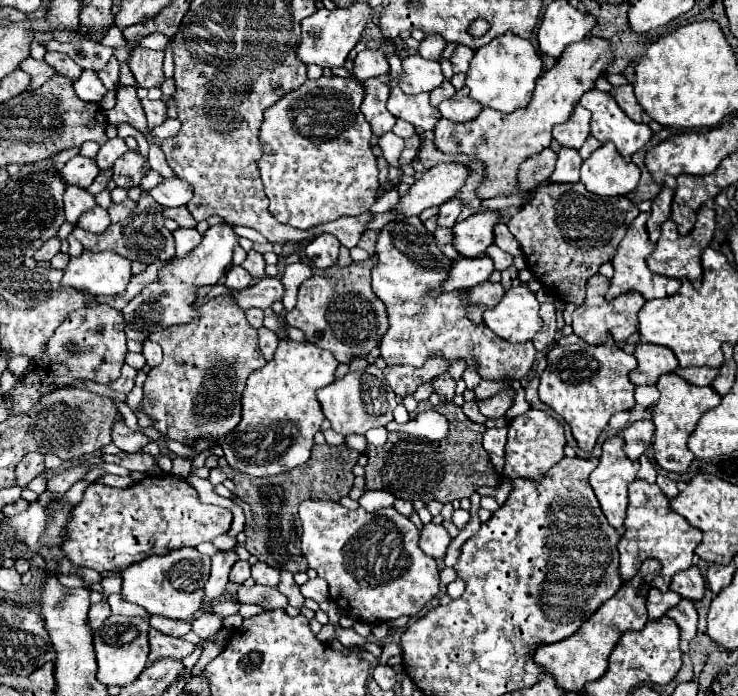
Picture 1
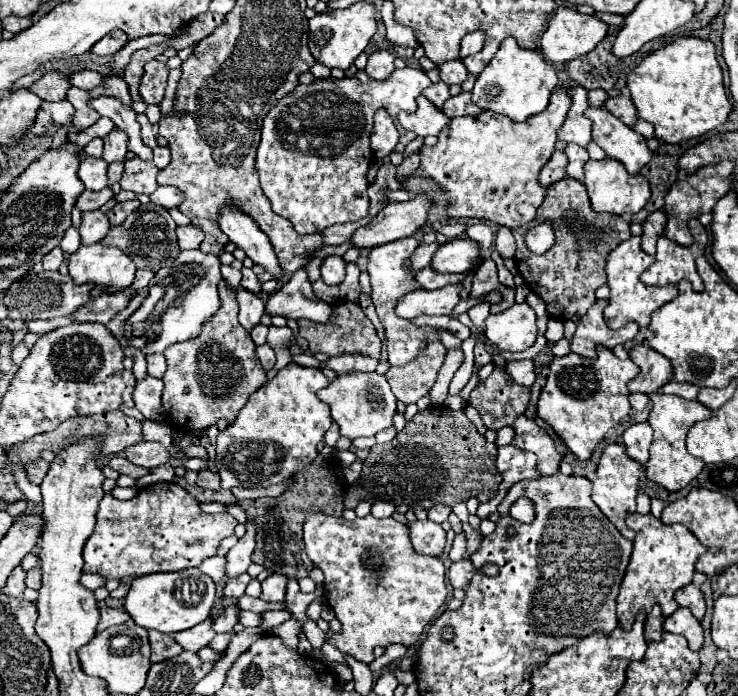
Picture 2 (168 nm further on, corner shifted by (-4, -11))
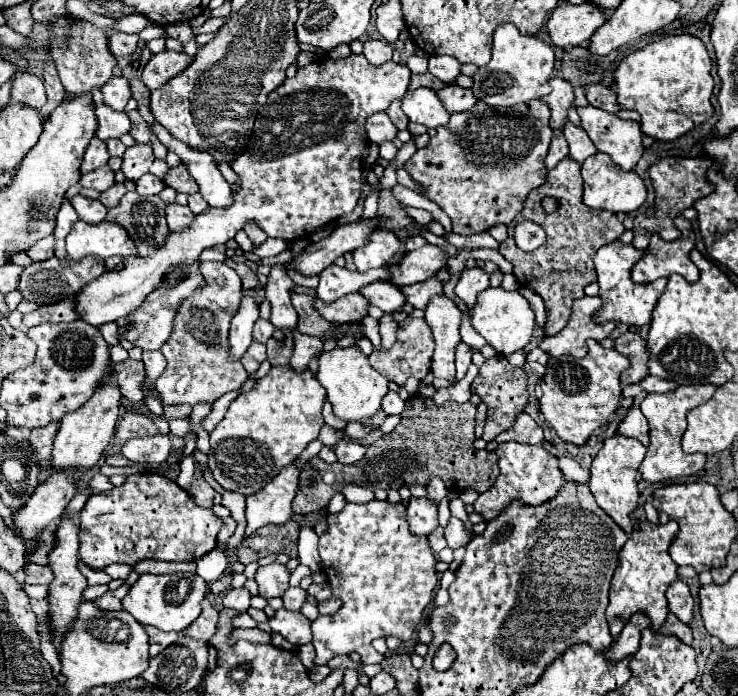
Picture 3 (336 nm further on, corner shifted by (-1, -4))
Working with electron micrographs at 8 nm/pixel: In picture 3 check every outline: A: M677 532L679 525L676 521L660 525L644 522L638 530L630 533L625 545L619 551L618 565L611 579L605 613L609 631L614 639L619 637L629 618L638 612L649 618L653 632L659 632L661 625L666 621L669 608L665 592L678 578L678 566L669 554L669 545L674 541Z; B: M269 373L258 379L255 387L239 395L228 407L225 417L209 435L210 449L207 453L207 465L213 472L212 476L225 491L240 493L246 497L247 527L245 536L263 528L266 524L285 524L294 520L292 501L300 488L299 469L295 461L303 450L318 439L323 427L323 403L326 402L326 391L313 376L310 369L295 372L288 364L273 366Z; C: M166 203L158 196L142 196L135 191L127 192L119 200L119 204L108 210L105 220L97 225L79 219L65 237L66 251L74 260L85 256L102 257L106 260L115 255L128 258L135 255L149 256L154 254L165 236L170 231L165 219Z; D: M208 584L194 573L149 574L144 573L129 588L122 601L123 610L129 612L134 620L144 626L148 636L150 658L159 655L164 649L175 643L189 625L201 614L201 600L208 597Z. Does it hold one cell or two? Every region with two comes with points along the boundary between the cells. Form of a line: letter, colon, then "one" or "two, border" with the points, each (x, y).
A: one
B: two, border (292, 462), (287, 463), (261, 488), (246, 497)
C: two, border (105, 218), (116, 221), (125, 230), (138, 253)
D: two, border (144, 626), (152, 625), (162, 631), (175, 631), (179, 634)

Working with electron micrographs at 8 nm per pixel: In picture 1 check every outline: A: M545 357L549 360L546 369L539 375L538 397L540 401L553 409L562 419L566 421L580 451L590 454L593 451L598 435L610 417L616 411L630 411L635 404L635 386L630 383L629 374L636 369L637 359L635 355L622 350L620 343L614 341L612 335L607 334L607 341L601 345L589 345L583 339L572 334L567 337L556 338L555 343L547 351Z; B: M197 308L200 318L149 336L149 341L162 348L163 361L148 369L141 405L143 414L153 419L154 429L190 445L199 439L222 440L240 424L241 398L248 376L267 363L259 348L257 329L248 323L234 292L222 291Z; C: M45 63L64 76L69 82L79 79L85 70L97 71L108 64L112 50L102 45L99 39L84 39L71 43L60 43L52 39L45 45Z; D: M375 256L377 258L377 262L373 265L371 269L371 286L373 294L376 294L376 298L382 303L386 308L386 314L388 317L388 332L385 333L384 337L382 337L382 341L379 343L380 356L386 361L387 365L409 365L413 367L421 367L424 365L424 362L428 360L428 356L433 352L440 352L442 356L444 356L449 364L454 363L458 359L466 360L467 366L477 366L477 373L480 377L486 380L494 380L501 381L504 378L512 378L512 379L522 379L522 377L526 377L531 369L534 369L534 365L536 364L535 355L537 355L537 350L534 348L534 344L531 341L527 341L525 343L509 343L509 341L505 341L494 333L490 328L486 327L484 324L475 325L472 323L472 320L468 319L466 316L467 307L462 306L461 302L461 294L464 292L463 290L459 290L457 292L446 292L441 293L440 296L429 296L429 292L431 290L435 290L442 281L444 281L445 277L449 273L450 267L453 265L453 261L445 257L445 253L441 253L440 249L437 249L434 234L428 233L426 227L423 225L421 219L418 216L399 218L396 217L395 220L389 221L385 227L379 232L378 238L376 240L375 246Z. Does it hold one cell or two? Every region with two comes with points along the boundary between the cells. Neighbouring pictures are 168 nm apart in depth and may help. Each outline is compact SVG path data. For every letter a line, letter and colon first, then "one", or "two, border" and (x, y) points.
A: one
B: one
C: two, border (47, 51), (65, 52), (84, 70)
D: one

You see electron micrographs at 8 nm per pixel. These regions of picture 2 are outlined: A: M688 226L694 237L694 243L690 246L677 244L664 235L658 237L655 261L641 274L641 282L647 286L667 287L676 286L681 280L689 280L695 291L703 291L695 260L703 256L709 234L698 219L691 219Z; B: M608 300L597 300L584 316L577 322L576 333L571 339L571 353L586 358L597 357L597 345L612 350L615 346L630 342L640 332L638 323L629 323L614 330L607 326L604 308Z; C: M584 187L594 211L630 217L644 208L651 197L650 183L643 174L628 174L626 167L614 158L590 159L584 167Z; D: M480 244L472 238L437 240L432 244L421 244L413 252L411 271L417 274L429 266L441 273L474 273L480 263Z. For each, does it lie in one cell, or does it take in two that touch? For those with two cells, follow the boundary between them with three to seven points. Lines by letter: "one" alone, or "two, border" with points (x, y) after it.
A: one
B: one
C: one
D: two, border (443, 242), (431, 257), (429, 264)

